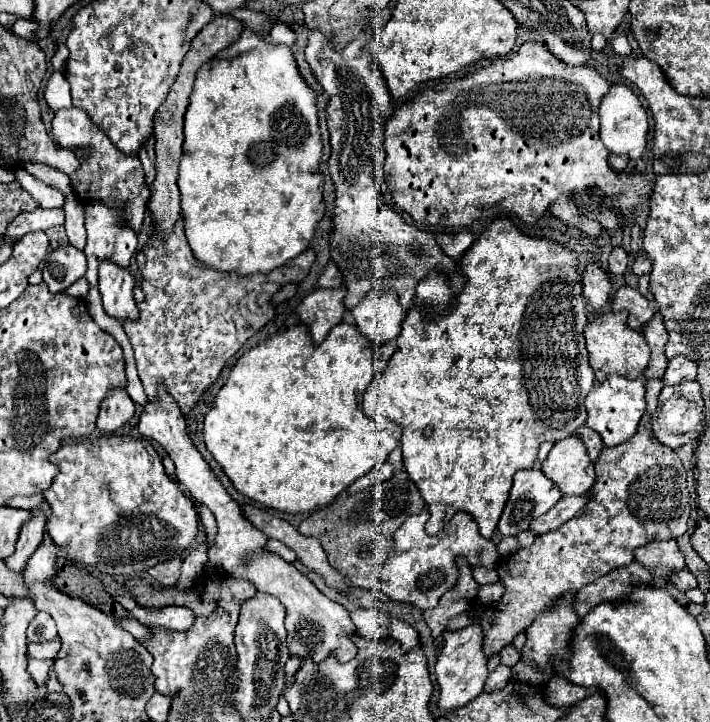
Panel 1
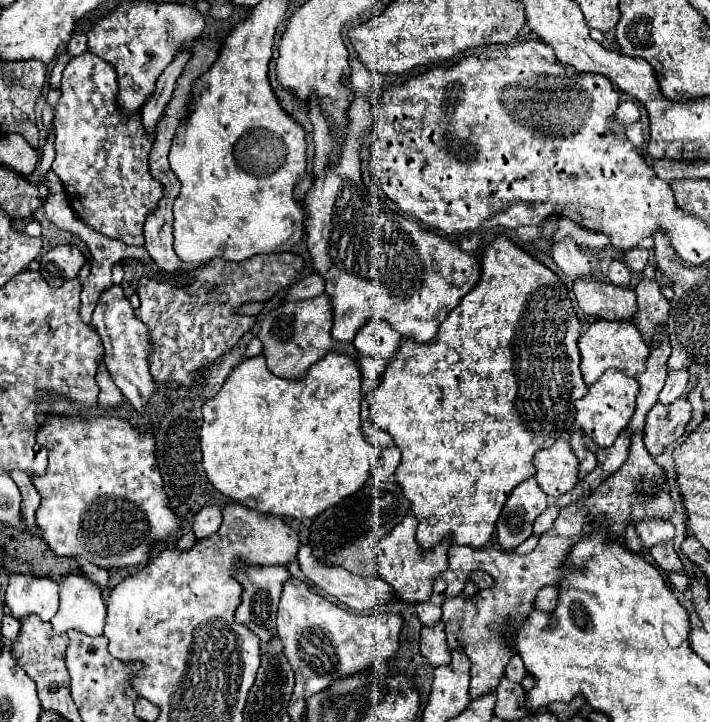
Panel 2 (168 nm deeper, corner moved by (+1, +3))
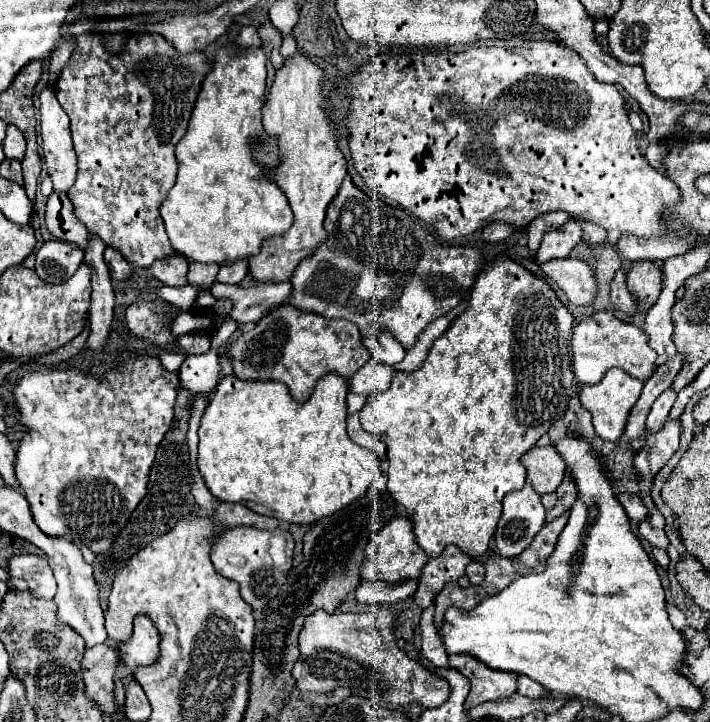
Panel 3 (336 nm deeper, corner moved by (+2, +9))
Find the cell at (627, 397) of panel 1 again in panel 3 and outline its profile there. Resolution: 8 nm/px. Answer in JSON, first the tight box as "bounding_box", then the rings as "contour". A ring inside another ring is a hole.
{"bounding_box":[578,368,644,442],"contour":[[[620,368],[608,370],[598,384],[586,384],[586,386],[582,386],[582,390],[578,394],[578,400],[580,400],[582,408],[586,408],[592,414],[592,422],[594,422],[596,434],[602,440],[618,442],[620,434],[624,432],[628,412],[634,406],[634,402],[638,400],[640,392],[642,392],[642,386],[644,384],[638,378],[628,376],[628,372],[626,370],[620,370]]]}

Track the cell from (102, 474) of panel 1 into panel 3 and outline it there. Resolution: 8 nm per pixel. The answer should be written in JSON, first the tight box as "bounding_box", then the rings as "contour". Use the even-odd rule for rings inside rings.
{"bounding_box":[14,354,178,554],"contour":[[[136,354],[122,356],[124,362],[106,372],[102,382],[90,378],[88,372],[52,368],[24,374],[14,388],[16,406],[22,410],[20,422],[28,426],[28,434],[20,440],[16,450],[16,476],[30,502],[32,516],[44,534],[78,540],[94,554],[112,550],[118,532],[146,496],[156,448],[174,418],[178,374],[164,370],[158,358],[138,358]]]}

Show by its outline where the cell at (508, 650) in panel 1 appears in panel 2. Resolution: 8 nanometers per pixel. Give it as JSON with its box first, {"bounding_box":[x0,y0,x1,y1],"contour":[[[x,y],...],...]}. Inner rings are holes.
{"bounding_box":[505,656,527,684],"contour":[[[513,656],[513,658],[509,660],[509,664],[507,664],[505,676],[507,676],[509,680],[521,684],[521,680],[525,678],[525,674],[527,674],[527,672],[525,672],[525,668],[523,668],[523,664],[521,664],[521,658],[519,658],[519,656]]]}

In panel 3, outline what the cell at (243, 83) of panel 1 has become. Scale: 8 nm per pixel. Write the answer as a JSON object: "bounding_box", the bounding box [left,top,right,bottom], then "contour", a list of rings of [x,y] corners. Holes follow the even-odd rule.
{"bounding_box":[160,42,294,264],"contour":[[[230,42],[226,46],[222,46],[216,56],[214,56],[214,62],[212,62],[212,70],[206,74],[204,82],[202,82],[202,88],[200,88],[200,98],[196,98],[196,106],[192,110],[192,118],[188,122],[188,130],[184,134],[184,138],[176,144],[176,160],[178,160],[178,178],[176,178],[176,184],[174,188],[170,190],[168,198],[162,202],[160,206],[160,216],[166,224],[166,232],[168,232],[168,238],[172,242],[172,248],[178,250],[180,254],[184,254],[188,260],[192,262],[204,262],[204,264],[224,264],[224,262],[234,262],[234,260],[242,260],[242,258],[250,258],[254,254],[260,252],[262,244],[272,238],[272,236],[280,236],[284,234],[292,222],[294,222],[294,216],[292,216],[292,210],[288,206],[288,200],[286,200],[286,194],[280,190],[280,186],[276,182],[272,182],[268,176],[266,176],[266,168],[276,168],[280,164],[280,152],[278,152],[278,146],[276,146],[276,138],[264,134],[264,126],[262,126],[262,108],[264,108],[264,102],[266,102],[266,96],[264,96],[264,88],[266,88],[266,54],[264,54],[264,48],[262,46],[254,46],[254,48],[240,48],[236,46],[236,42]]]}

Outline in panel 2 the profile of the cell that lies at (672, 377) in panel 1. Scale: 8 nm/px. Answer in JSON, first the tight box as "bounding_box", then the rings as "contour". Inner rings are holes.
{"bounding_box":[659,372,689,406],"contour":[[[669,372],[665,388],[659,394],[659,404],[665,404],[665,406],[673,404],[685,390],[687,382],[689,382],[689,372]]]}

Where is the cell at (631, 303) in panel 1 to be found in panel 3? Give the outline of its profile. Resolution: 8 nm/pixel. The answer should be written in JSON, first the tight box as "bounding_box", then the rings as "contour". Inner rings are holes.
{"bounding_box":[540,258,596,306],"contour":[[[578,258],[550,260],[540,266],[542,272],[552,278],[576,306],[592,306],[596,300],[596,276],[590,266]]]}

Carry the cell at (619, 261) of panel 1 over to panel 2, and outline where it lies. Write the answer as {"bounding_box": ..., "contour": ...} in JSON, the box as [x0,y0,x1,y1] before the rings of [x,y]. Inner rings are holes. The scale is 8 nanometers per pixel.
{"bounding_box":[609,262,631,288],"contour":[[[611,262],[609,266],[609,280],[615,284],[615,286],[623,286],[627,288],[629,282],[631,282],[631,274],[629,274],[629,268],[623,264],[623,262]]]}

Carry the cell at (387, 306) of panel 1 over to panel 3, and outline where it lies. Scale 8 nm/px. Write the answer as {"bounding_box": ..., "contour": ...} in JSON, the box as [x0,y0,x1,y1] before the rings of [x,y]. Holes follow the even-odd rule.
{"bounding_box":[364,330,406,366],"contour":[[[382,330],[378,336],[366,340],[364,344],[368,346],[374,358],[390,366],[396,366],[406,354],[406,350],[400,346],[400,342],[396,342],[396,338],[392,338],[392,334],[388,334],[388,330]]]}

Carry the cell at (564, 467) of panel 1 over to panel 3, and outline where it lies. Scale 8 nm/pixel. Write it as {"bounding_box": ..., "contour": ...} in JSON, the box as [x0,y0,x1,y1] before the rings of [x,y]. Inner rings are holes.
{"bounding_box":[520,444,566,496],"contour":[[[552,444],[534,446],[532,450],[528,450],[522,456],[520,462],[528,470],[526,480],[534,486],[534,490],[540,496],[556,492],[556,488],[560,486],[560,482],[566,474],[566,462],[564,462],[564,458],[560,458],[560,454],[554,450]]]}

